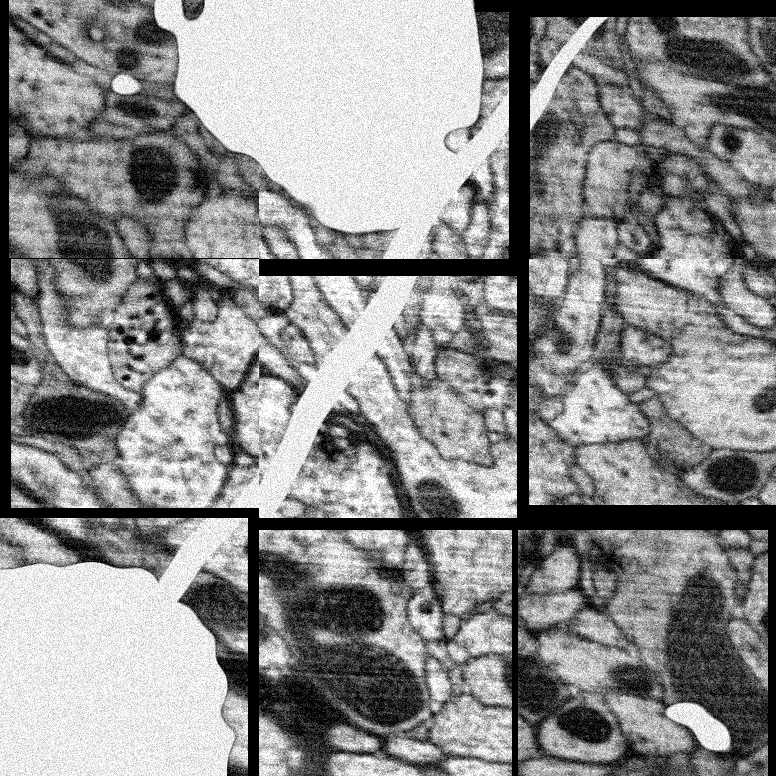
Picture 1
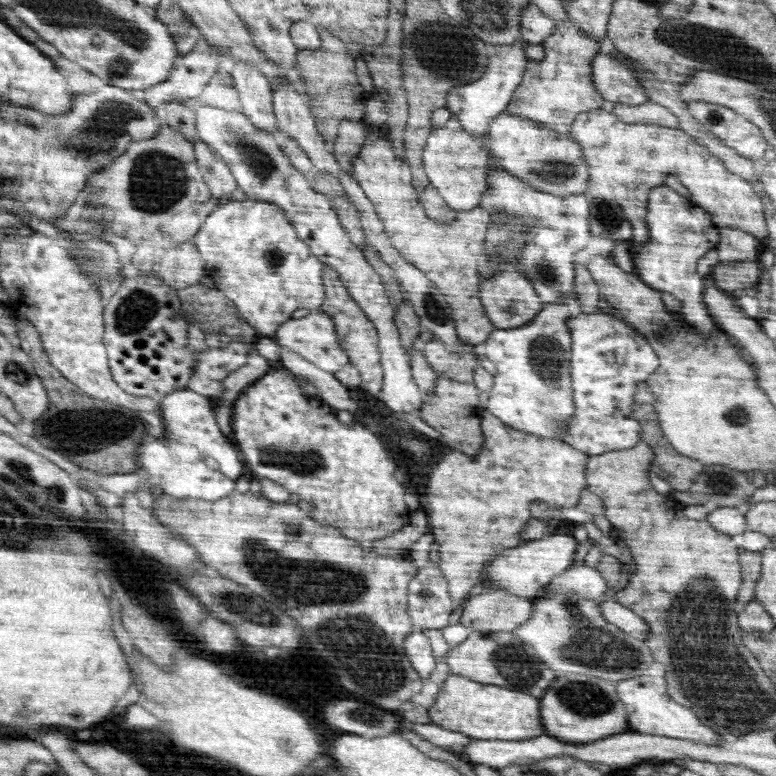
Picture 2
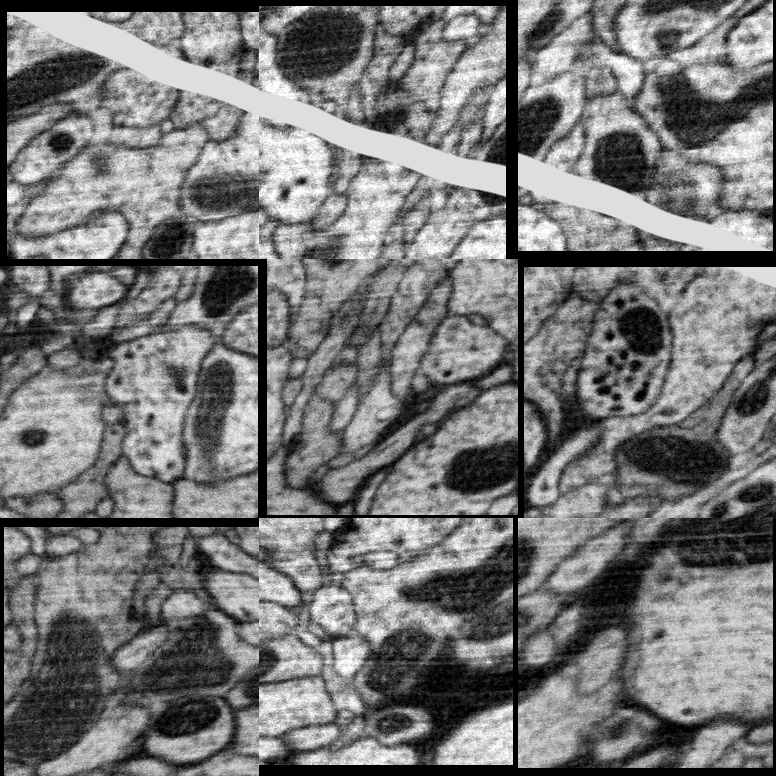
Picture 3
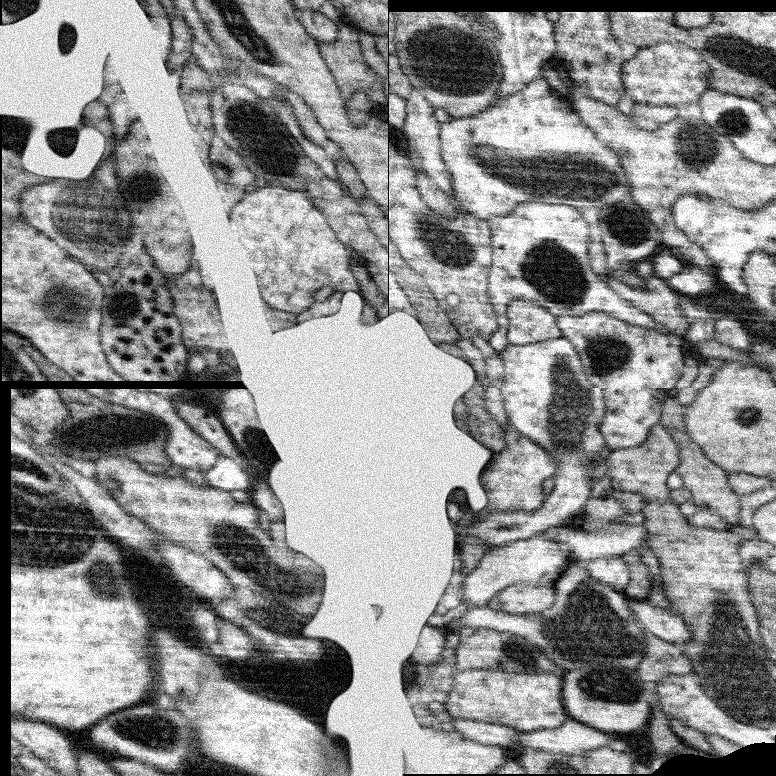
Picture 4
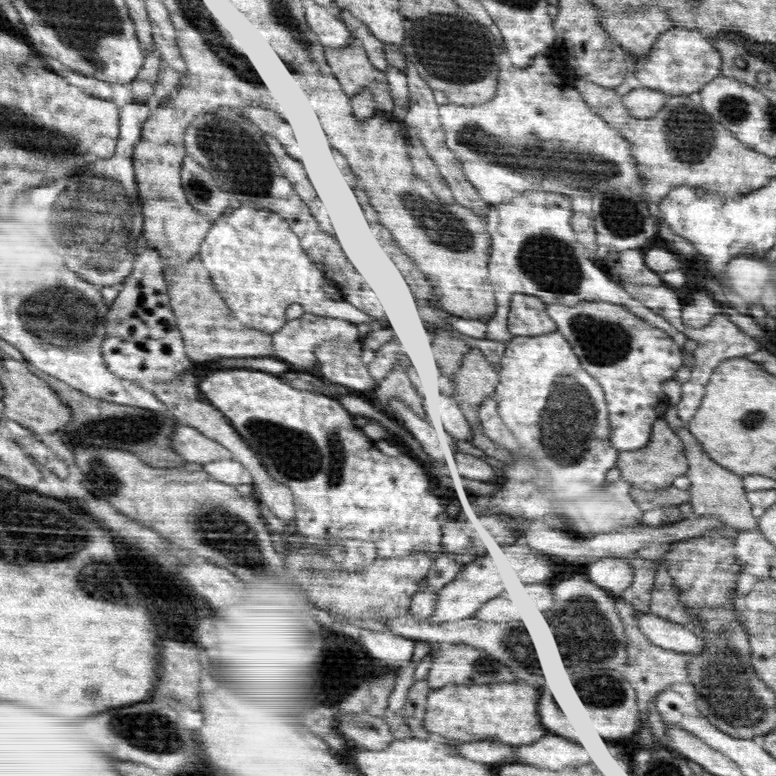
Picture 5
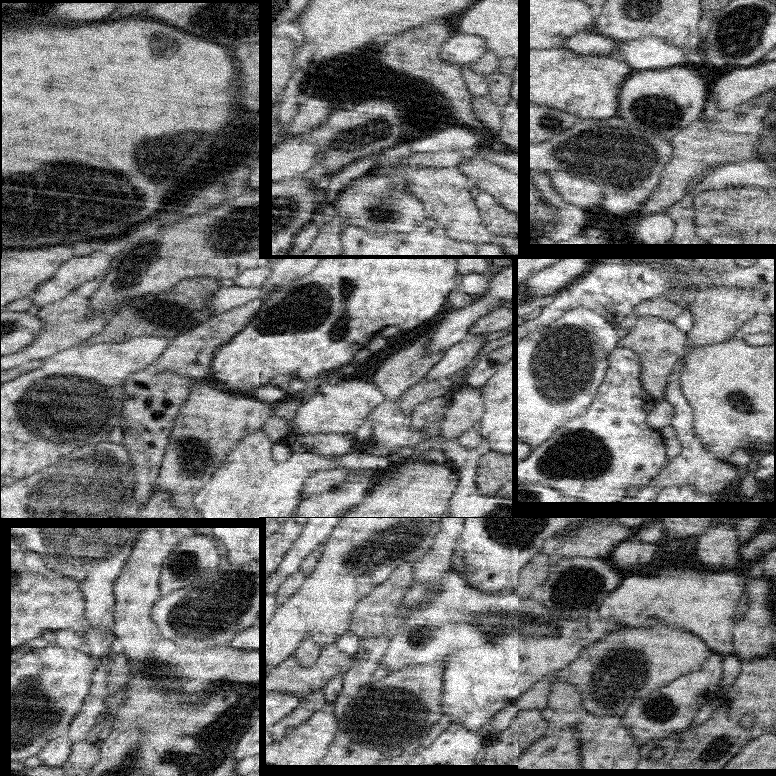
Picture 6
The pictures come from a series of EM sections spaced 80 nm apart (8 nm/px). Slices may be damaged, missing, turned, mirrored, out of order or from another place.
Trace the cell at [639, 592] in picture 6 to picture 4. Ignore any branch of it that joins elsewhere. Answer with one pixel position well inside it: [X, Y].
[728, 235]

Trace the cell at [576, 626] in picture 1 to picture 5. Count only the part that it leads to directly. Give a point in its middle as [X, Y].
[679, 638]

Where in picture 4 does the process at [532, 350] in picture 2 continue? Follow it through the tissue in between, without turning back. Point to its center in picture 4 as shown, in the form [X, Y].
[550, 394]

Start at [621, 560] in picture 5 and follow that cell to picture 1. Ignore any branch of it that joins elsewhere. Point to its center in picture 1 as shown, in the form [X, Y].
[539, 612]

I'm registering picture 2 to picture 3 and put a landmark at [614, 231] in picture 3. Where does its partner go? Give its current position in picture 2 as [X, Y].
[154, 228]

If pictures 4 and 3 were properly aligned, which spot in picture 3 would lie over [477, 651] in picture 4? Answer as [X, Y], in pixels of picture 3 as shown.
[303, 661]

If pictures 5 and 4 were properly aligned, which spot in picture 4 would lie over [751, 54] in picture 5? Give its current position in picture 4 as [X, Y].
[750, 67]

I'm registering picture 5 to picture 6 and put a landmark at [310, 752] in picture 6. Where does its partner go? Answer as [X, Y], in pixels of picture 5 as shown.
[384, 0]

